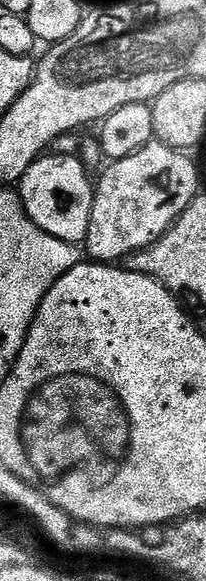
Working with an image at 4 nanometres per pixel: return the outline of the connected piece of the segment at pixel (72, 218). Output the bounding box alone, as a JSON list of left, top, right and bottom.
[19,152,95,246]

